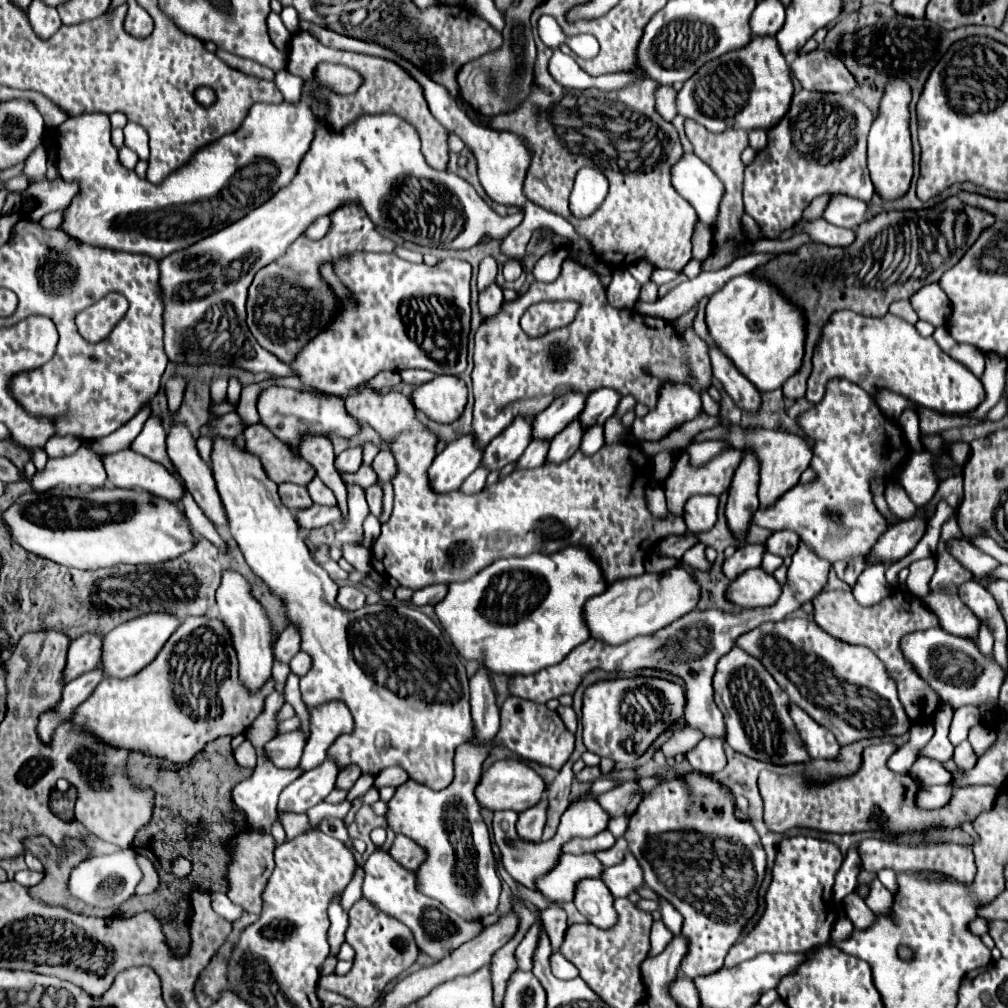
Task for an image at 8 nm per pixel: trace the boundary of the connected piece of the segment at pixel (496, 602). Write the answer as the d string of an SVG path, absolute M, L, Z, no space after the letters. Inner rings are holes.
M566 546L554 554L502 558L480 570L474 578L450 584L448 596L436 604L436 614L444 630L450 634L456 650L466 660L484 662L492 672L500 674L536 674L542 668L562 662L576 646L590 638L590 630L584 620L584 604L606 588L608 582L602 568L588 548Z

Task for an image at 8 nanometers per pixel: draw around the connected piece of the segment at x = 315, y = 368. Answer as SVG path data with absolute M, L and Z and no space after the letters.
M360 254L360 256L346 256L344 260L338 260L334 264L334 272L340 276L340 280L352 290L354 300L342 300L344 302L344 312L340 312L340 316L336 316L336 320L328 326L328 330L324 330L320 336L316 336L316 340L312 340L310 344L306 344L300 352L300 356L290 364L298 374L300 380L308 386L318 388L324 394L334 394L334 396L346 396L352 388L356 388L358 384L370 380L372 376L376 376L382 370L406 370L406 368L422 368L422 370L430 370L434 374L454 374L460 376L466 370L466 350L468 350L468 334L470 334L470 278L472 278L472 266L464 260L456 260L456 258L446 258L436 266L428 266L428 264L412 264L408 260L398 258L396 254Z

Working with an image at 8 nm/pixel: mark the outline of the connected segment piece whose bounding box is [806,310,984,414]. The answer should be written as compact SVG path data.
M836 312L832 324L824 328L824 336L812 358L812 376L808 378L806 398L820 402L826 390L826 382L840 376L852 380L864 388L876 402L876 392L888 388L912 402L946 414L966 414L984 400L982 382L968 372L962 364L956 364L950 356L940 352L940 346L932 338L922 338L918 330L906 320L886 314L882 318L870 318L856 312Z

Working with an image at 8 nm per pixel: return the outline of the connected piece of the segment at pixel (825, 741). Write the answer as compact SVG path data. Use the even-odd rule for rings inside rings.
M790 706L790 716L792 716L796 728L800 730L800 736L812 758L838 760L840 744L828 728L816 724L802 708L796 708L796 706Z

